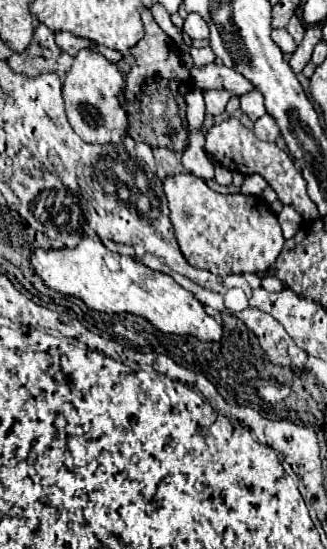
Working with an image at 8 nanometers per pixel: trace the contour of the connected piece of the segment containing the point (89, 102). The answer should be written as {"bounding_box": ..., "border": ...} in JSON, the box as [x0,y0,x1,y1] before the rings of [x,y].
{"bounding_box":[63,49,127,143],"border":[[[81,49],[63,81],[63,101],[73,131],[87,143],[121,143],[127,133],[127,113],[119,101],[123,75],[101,53]]]}

